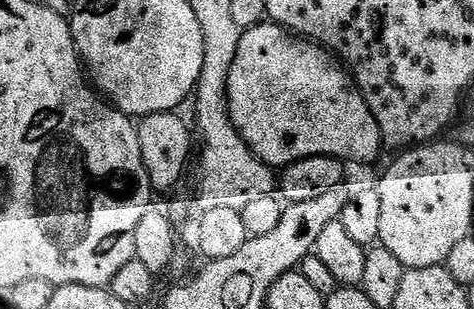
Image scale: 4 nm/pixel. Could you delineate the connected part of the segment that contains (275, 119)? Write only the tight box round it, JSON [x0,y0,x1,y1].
[225,21,383,169]

